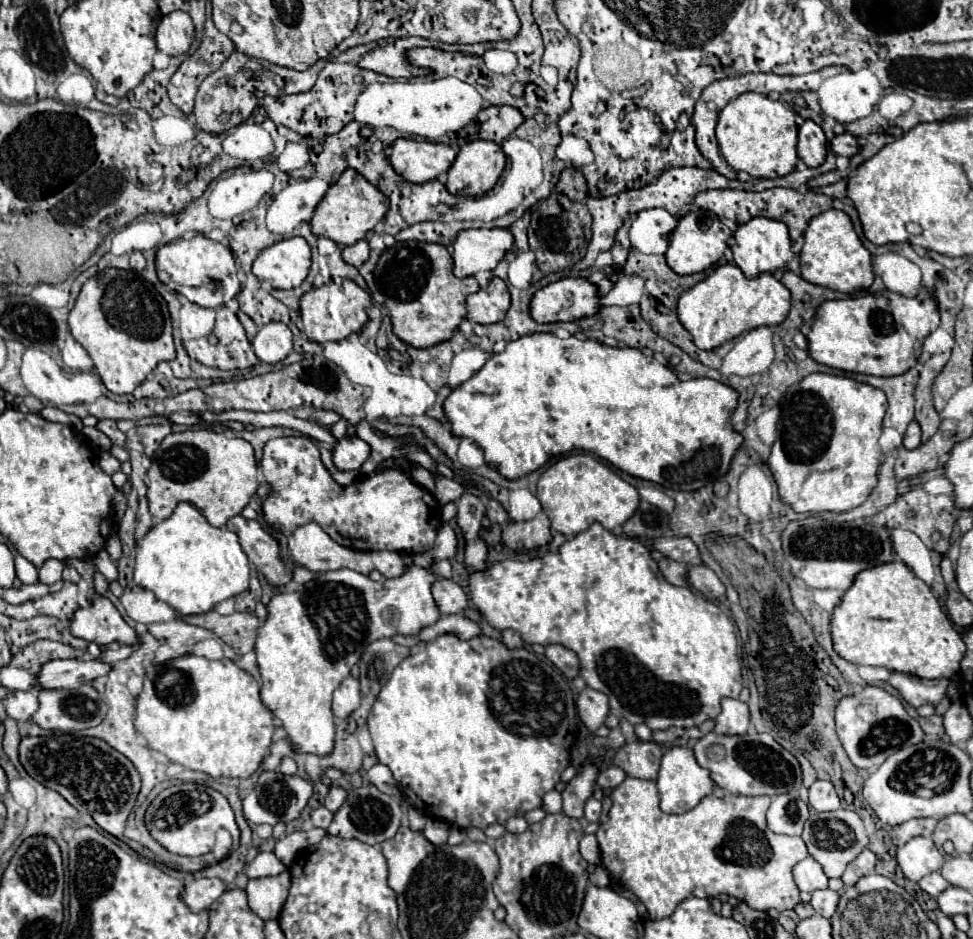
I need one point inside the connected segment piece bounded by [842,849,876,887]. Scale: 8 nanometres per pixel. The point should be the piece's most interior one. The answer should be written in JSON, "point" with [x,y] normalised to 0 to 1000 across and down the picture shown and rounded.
{"point":[887,920]}

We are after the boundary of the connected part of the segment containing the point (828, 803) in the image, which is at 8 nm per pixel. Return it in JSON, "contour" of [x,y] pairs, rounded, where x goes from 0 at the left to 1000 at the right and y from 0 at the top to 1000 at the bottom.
{"contour":[[[839,832],[832,838],[832,857],[839,864],[859,864],[863,862],[863,851],[853,832]]]}

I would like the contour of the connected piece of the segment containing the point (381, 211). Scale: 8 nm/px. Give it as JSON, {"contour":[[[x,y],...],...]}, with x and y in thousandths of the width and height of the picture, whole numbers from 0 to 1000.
{"contour":[[[356,180],[351,188],[343,197],[339,197],[337,206],[325,220],[323,231],[319,235],[321,248],[325,252],[337,252],[347,261],[364,261],[366,257],[374,255],[386,242],[388,235],[395,233],[399,223],[401,216],[393,203],[382,199],[382,195],[378,195],[368,182]]]}

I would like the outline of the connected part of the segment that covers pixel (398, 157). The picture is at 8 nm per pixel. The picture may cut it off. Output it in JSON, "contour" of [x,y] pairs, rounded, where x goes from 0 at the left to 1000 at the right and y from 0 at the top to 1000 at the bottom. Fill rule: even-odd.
{"contour":[[[407,148],[403,154],[401,176],[421,195],[438,195],[462,180],[469,161],[456,152]]]}

